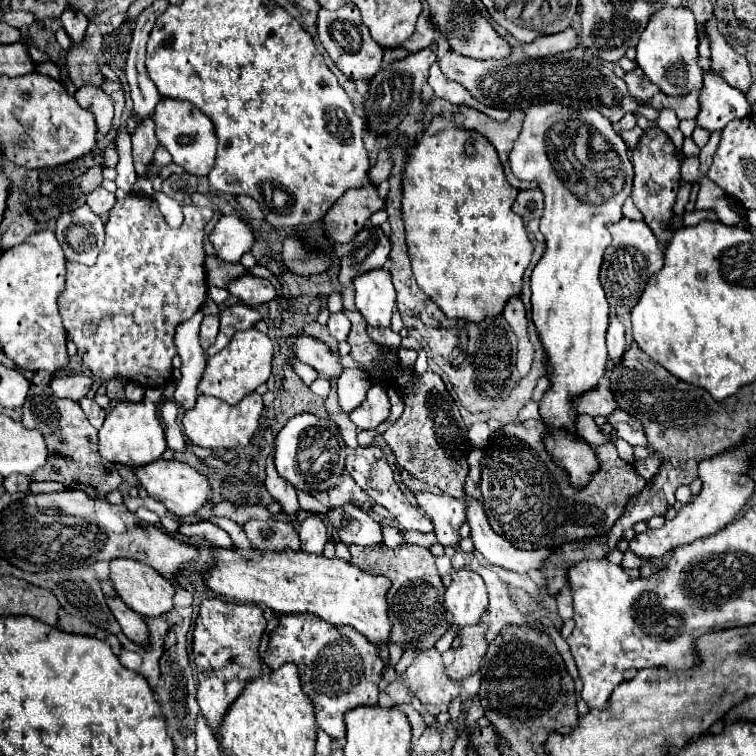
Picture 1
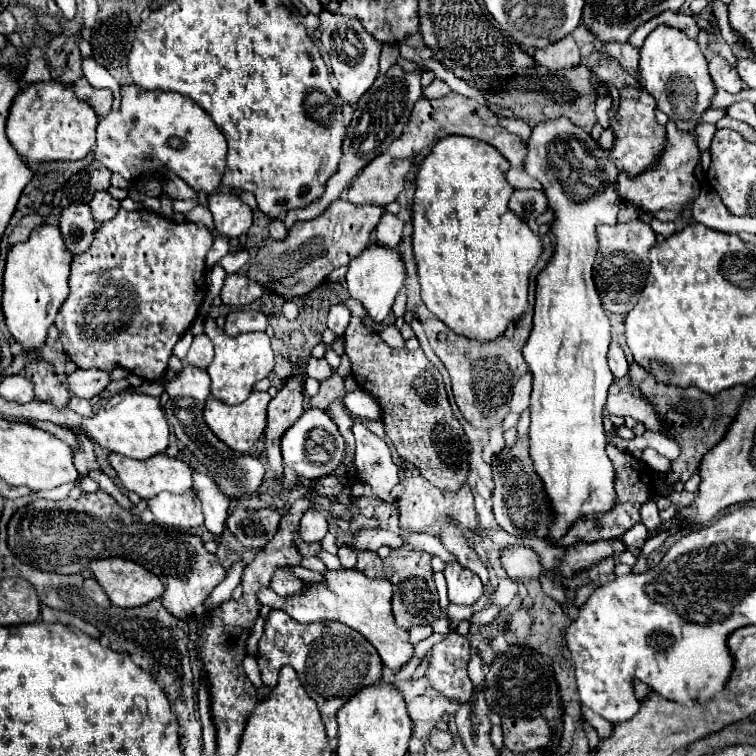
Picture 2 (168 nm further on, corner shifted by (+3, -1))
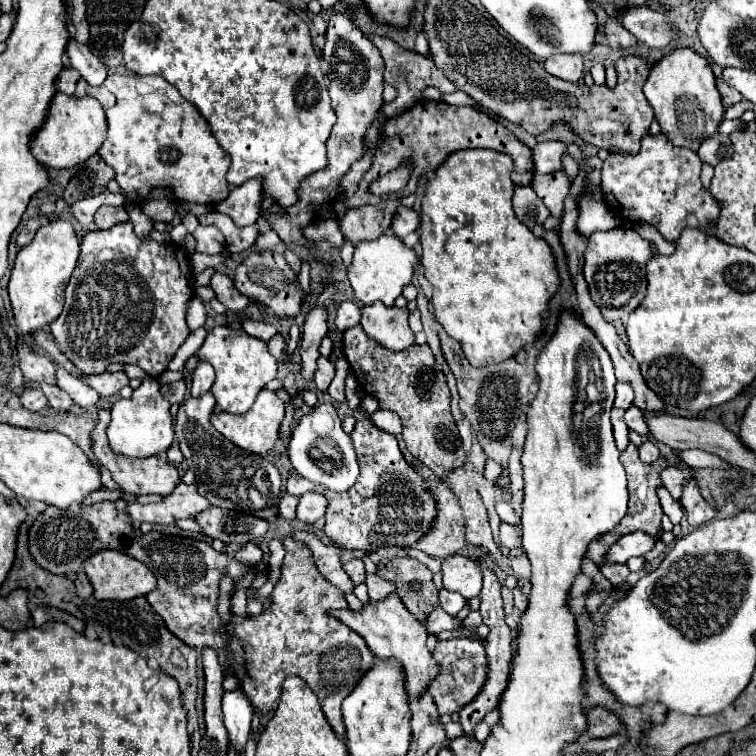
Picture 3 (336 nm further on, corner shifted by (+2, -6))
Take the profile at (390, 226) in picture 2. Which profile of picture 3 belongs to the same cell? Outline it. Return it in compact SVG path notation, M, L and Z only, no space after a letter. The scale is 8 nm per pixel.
M401 205L401 207L397 209L397 213L395 213L395 217L393 217L393 223L391 223L393 233L395 233L397 237L405 239L405 237L407 237L411 231L415 231L417 227L419 227L419 215L417 215L413 209Z

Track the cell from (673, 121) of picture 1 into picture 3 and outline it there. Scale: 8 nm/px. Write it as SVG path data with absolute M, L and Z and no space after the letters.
M663 133L645 135L637 155L611 155L603 163L601 191L615 215L651 223L667 241L675 243L685 227L707 229L719 219L721 203L701 185L699 169L701 159L695 151L671 145Z

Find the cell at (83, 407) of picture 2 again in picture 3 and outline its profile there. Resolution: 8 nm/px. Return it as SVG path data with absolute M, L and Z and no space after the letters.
M27 383L25 387L33 387L33 389L37 387L37 389L41 389L41 391L45 393L45 397L49 399L49 405L55 407L55 409L67 411L67 409L71 409L71 405L73 405L73 401L69 399L69 395L67 395L65 391L61 391L57 385L47 385L47 383L35 385L35 383Z

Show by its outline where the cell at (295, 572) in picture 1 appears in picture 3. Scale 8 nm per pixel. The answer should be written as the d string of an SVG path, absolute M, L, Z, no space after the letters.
M397 593L389 595L385 601L379 603L369 603L363 607L361 613L355 613L351 609L347 611L331 611L333 617L337 617L341 623L345 623L349 629L353 629L355 633L359 633L367 647L373 651L375 657L379 659L397 659L403 663L405 673L407 673L407 693L409 697L419 699L429 683L439 675L439 661L435 661L433 653L427 649L425 641L429 637L425 625L421 621L417 621L417 617L413 617L413 613L409 613L403 605L403 601L397 597Z

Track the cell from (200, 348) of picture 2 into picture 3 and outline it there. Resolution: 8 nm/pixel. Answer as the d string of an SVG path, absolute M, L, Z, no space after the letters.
M199 363L197 369L193 371L193 377L191 377L191 389L189 389L191 397L205 395L213 385L213 377L215 377L215 371L209 369L209 365Z

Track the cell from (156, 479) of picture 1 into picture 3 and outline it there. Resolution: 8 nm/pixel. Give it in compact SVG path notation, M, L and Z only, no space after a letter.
M101 409L99 411L99 419L95 429L91 431L91 439L93 439L93 453L97 457L97 461L111 471L113 479L117 481L117 485L131 495L149 495L149 493L161 493L161 495L169 495L175 485L179 483L179 473L177 467L171 465L169 461L157 457L145 457L145 459L131 459L131 457L121 457L117 453L113 453L113 449L109 447L107 435L105 435L105 427L109 425L109 409Z

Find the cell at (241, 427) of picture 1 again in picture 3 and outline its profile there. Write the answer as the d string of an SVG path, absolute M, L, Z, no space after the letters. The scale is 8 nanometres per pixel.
M263 389L263 391L259 391L253 407L247 413L239 415L239 413L225 413L221 409L215 409L213 415L211 415L211 425L221 435L225 435L229 441L233 441L237 447L241 447L241 449L245 449L249 453L263 455L269 449L273 449L273 445L277 443L279 427L283 423L283 417L285 417L285 403L277 397L275 391Z

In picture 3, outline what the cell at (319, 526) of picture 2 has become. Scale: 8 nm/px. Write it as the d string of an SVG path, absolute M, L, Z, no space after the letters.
M309 491L305 495L299 497L299 505L297 505L297 519L301 523L315 523L319 517L325 515L325 509L327 509L327 501L325 501L325 495L321 493L315 493L315 491Z

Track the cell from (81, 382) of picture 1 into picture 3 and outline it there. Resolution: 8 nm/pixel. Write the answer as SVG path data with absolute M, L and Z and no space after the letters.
M117 371L117 373L99 373L99 375L91 375L85 381L89 387L93 387L101 397L111 397L117 395L125 385L129 385L129 377L125 371Z

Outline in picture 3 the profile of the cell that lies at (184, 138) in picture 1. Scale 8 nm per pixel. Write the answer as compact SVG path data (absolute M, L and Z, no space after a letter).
M111 75L111 77L107 77L107 81L105 81L103 85L117 97L117 103L115 103L111 109L107 109L107 125L109 125L109 129L107 129L107 139L105 139L105 143L101 145L99 153L101 153L101 157L105 159L105 163L115 169L115 173L117 173L117 175L115 175L115 181L119 183L121 195L125 197L127 203L135 203L135 205L141 207L141 205L145 205L145 203L149 203L149 201L155 201L155 191L153 191L153 189L167 189L167 191L175 197L175 203L217 205L217 203L221 203L221 201L227 197L227 193L231 191L231 187L229 187L229 183L227 183L227 179L225 179L227 169L229 169L229 165L231 165L229 155L221 149L221 145L217 145L217 139L211 135L211 131L209 131L205 119L201 117L201 113L197 113L197 109L195 109L189 101L185 101L185 99L181 97L181 93L177 93L177 89L175 89L173 85L169 85L163 77L137 77L137 75Z

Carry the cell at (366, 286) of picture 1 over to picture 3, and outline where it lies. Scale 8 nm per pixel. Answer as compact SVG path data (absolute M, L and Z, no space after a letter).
M383 233L379 239L373 241L361 241L355 245L353 261L349 265L349 281L355 291L355 297L363 305L371 305L375 301L383 301L385 305L393 305L395 299L401 295L403 287L411 283L411 277L415 273L417 255L411 247L407 247L397 235Z

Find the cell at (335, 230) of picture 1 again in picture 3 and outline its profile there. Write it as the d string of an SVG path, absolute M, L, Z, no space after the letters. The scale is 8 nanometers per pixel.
M421 99L417 105L413 105L409 111L387 119L385 121L385 141L377 147L377 153L373 157L371 169L365 173L365 177L359 183L357 193L347 201L349 207L361 207L361 205L375 205L381 197L375 197L369 191L369 185L383 177L385 173L393 171L399 167L401 161L413 159L415 169L411 173L411 179L407 187L399 193L395 193L395 199L401 199L405 195L415 193L417 181L427 173L435 171L437 167L443 165L443 161L461 149L473 149L473 147L485 147L485 149L495 149L501 153L511 155L515 169L513 169L513 183L517 185L529 185L533 179L533 161L531 161L531 149L523 145L515 135L511 135L499 121L489 119L485 113L473 109L473 107L457 107L457 105L447 105L443 101L425 101Z

